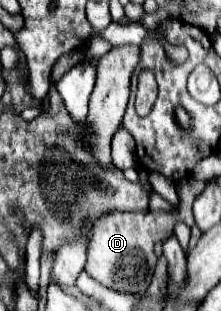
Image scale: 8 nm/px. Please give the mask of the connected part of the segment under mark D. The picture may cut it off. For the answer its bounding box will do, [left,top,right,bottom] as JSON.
[85,177,205,295]

